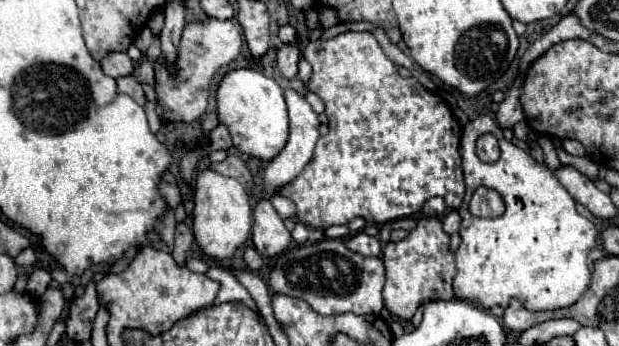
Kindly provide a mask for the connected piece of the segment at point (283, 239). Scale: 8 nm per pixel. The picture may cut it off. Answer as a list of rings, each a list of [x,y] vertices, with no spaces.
[[[259,201],[253,213],[253,243],[263,257],[277,257],[291,247],[293,237],[269,201]]]

